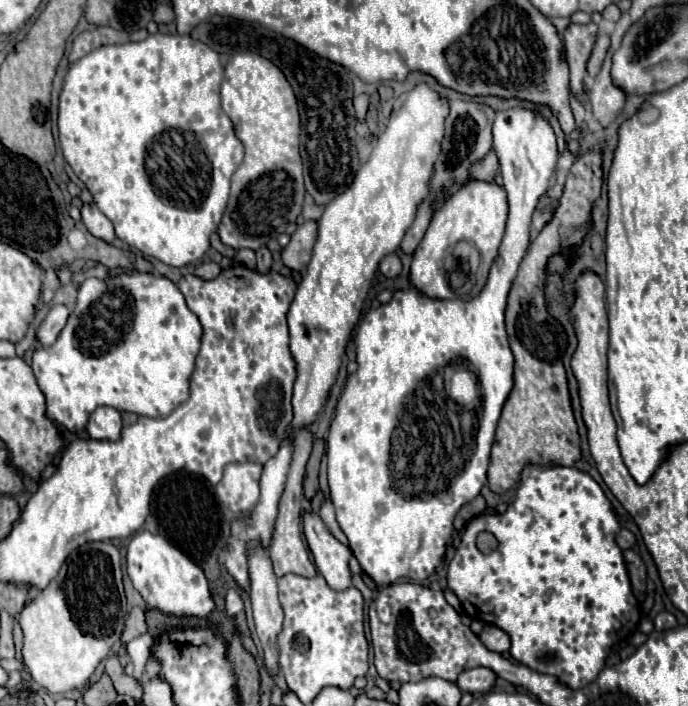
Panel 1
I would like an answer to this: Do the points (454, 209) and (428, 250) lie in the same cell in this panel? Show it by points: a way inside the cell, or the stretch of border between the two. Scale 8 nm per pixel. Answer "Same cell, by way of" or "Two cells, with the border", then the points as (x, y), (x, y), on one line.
Same cell, by way of (437, 224)

